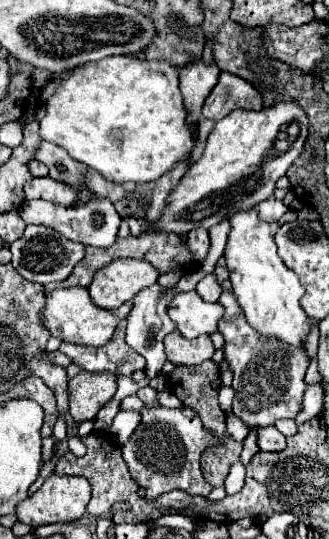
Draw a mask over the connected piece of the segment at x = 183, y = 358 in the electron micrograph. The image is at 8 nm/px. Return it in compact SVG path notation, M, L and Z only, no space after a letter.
M171 332L165 336L165 354L173 364L185 364L185 366L197 366L203 360L209 360L215 352L213 342L209 336L201 334L193 340L187 340L179 336L179 332Z

